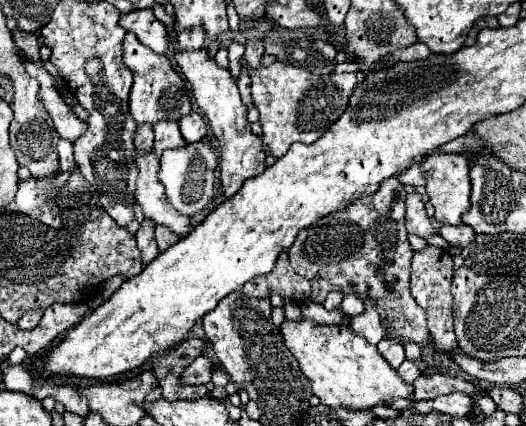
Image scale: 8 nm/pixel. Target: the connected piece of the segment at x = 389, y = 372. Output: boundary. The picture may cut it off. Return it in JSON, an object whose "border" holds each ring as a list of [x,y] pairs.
{"border":[[[308,319],[288,321],[280,325],[280,333],[288,351],[296,357],[300,371],[310,379],[312,393],[320,397],[322,405],[328,407],[352,407],[370,409],[384,399],[406,397],[412,399],[414,387],[392,369],[376,345],[370,345],[364,337],[356,335],[348,323],[342,325],[318,325]]]}

